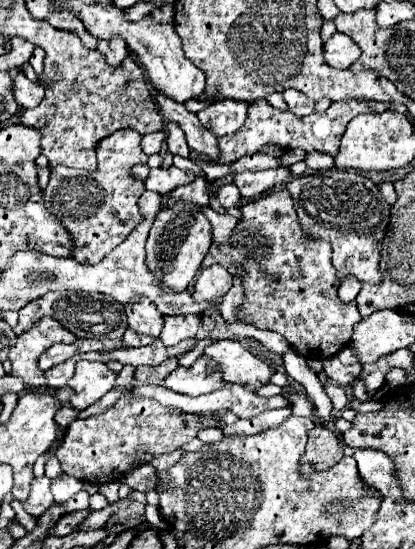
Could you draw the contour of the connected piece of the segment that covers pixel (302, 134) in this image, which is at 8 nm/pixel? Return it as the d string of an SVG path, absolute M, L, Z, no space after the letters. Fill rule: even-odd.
M264 98L254 100L248 104L248 116L246 116L242 128L230 136L218 138L218 148L220 148L218 164L230 164L230 162L240 160L242 156L256 154L264 144L280 144L288 150L304 148L306 152L326 152L330 156L336 156L336 152L340 148L340 138L348 126L348 122L354 116L358 116L362 112L384 112L386 108L390 108L388 102L344 100L344 102L330 104L330 108L326 112L312 112L308 116L298 118L296 114L292 114L288 110L278 110L278 108L270 106Z

